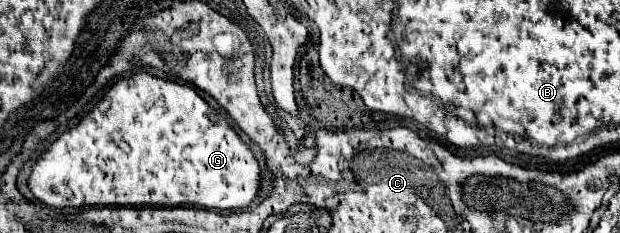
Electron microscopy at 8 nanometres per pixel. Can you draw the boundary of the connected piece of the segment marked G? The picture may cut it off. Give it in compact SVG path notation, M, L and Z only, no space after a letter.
M137 72L133 76L117 80L109 90L103 94L103 98L95 104L91 112L83 116L83 120L63 132L51 146L45 150L33 164L31 176L29 176L29 190L33 196L51 206L51 208L89 208L89 206L197 206L197 208L209 208L209 210L237 210L237 208L247 208L259 194L261 188L261 178L263 170L253 154L253 150L241 140L241 136L235 132L235 128L215 110L211 108L189 84L179 84L175 80L167 78L157 78L147 72Z

